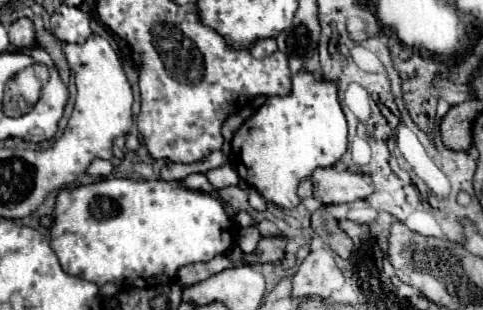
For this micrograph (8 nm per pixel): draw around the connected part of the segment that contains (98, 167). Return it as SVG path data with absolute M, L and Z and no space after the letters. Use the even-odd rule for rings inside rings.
M93 160L93 164L89 166L89 170L87 170L91 176L101 176L101 178L105 178L105 176L109 176L111 172L113 172L113 164L109 162L109 160Z

